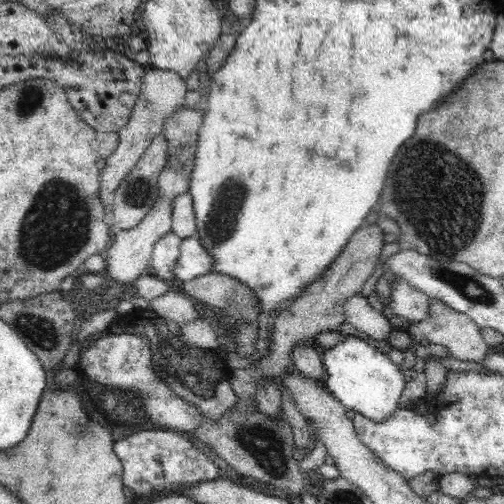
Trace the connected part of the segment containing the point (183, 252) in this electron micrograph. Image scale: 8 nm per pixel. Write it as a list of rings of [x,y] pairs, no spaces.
[[[196,236],[181,239],[180,256],[169,268],[170,279],[184,282],[209,273],[212,261],[204,252]]]

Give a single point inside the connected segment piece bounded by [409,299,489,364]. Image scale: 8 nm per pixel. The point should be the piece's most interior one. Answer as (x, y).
(459, 334)

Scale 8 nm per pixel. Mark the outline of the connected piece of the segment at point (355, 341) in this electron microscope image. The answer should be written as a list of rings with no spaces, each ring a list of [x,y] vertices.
[[[346,336],[323,357],[326,378],[323,386],[347,410],[354,410],[376,424],[384,424],[400,410],[400,398],[408,381],[400,365],[361,338]]]

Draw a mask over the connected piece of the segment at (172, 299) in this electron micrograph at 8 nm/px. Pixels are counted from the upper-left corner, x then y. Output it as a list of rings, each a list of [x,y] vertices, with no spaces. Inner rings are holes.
[[[166,291],[151,300],[146,308],[160,318],[170,319],[178,325],[199,318],[192,299],[182,293]]]

